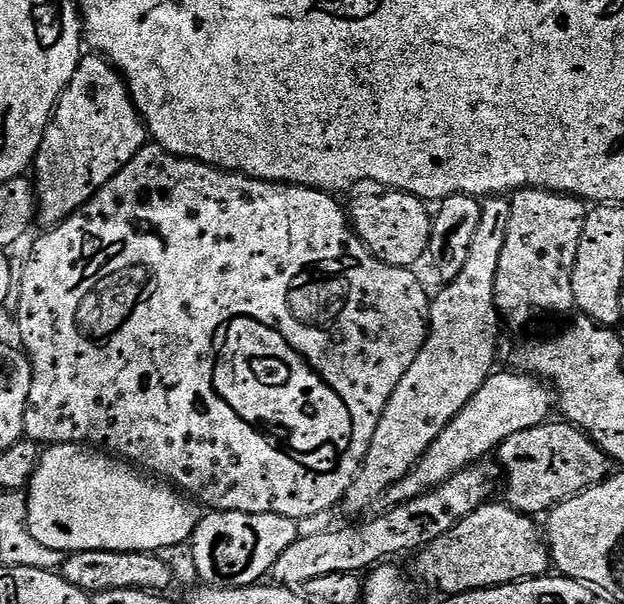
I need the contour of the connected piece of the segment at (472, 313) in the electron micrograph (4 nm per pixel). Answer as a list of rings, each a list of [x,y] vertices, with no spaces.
[[[507,196],[489,197],[482,205],[482,223],[478,223],[478,232],[474,235],[474,243],[470,243],[470,255],[466,255],[466,263],[458,276],[451,278],[448,285],[437,296],[433,296],[429,304],[429,332],[422,351],[414,361],[410,370],[402,377],[395,388],[394,395],[388,401],[386,411],[375,428],[374,439],[360,464],[359,474],[354,483],[347,489],[342,502],[342,509],[350,515],[364,512],[368,507],[383,498],[390,486],[409,474],[421,456],[437,439],[441,431],[448,426],[454,415],[458,413],[474,397],[482,383],[495,370],[498,355],[498,339],[502,318],[496,305],[496,276],[502,249],[506,247],[506,235],[510,231],[510,215],[512,202]]]

